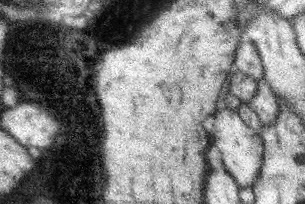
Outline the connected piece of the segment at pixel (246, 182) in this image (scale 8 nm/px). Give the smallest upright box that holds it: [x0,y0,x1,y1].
[212,107,267,188]

